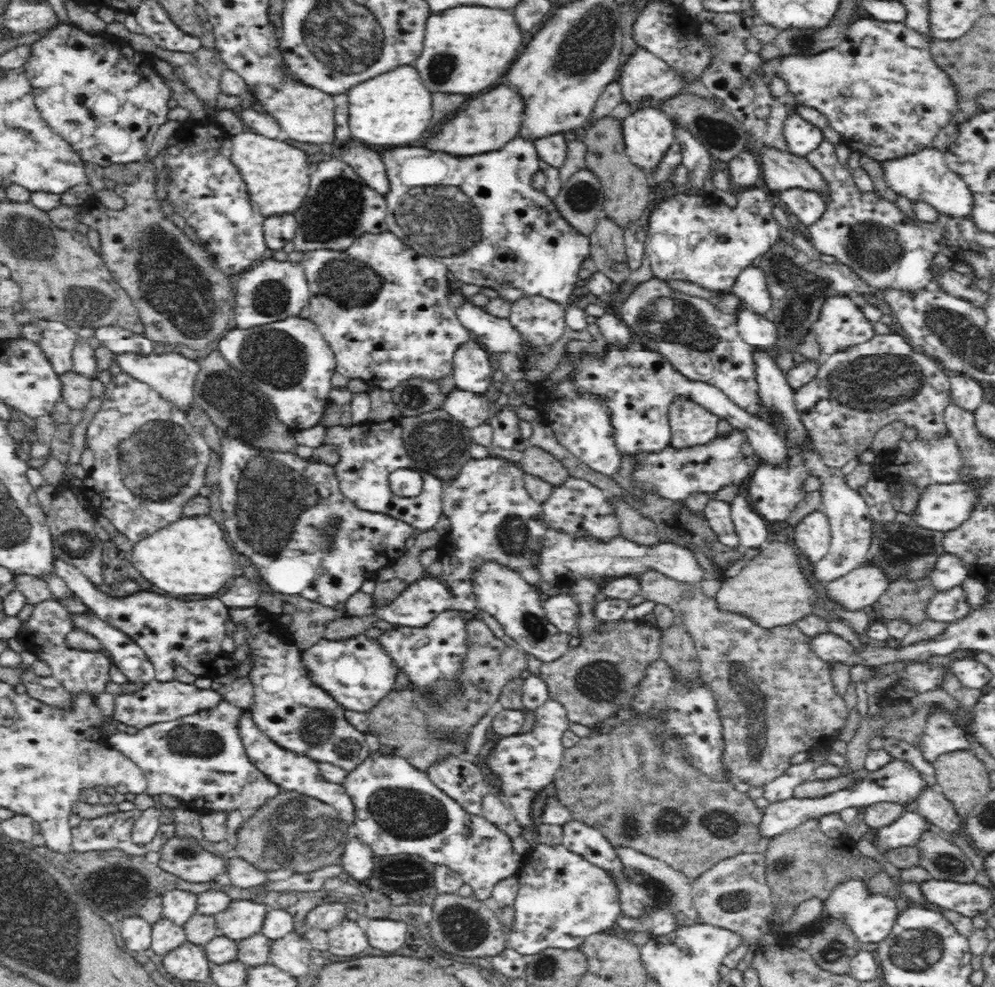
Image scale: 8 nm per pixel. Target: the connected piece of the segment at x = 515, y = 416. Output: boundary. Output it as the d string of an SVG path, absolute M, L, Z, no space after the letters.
M508 404L490 420L487 424L492 427L493 441L488 452L492 452L490 457L498 457L507 461L521 462L523 454L530 446L529 441L522 439L520 433L521 416L515 407Z

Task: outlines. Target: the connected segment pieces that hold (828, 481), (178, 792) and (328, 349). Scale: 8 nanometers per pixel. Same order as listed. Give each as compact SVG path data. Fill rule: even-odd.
M816 451L809 454L809 470L822 483L820 489L823 497L822 510L831 527L831 544L828 555L815 563L813 568L814 577L824 584L839 580L864 563L870 562L870 548L872 548L872 540L874 540L875 524L864 497L858 491L851 489L843 476L832 475L827 468L820 461Z
M224 697L216 706L190 716L138 729L135 734L114 733L107 737L108 746L130 757L145 774L146 794L166 794L182 801L185 808L196 810L200 815L212 811L258 809L271 798L278 796L283 788L274 784L248 756L242 742L240 724L246 710L232 706Z
M286 318L286 320L246 330L236 327L227 332L218 344L216 350L220 351L228 364L248 379L257 391L260 390L266 402L272 404L270 410L274 418L284 423L293 432L308 430L321 424L324 412L332 402L329 394L334 387L330 380L337 371L338 361L335 359L333 348L326 342L325 336L309 319Z

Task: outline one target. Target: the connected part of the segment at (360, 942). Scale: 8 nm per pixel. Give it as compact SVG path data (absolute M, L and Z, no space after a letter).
M341 922L336 928L327 931L329 950L327 954L334 956L356 956L372 952L364 930L356 922Z

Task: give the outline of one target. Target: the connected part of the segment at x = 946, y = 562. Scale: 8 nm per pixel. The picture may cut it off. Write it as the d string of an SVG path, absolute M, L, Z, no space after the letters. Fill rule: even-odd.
M946 553L938 558L934 570L934 585L940 591L962 585L971 575L971 566L953 553Z

